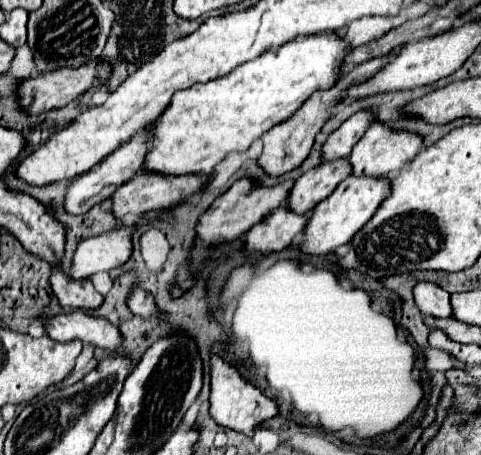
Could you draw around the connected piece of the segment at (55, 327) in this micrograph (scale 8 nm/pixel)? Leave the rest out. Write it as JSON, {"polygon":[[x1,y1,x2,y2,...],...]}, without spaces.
{"polygon":[[85,311,59,313,45,323,47,335,55,341,71,341,79,339,85,343,93,343,99,349,109,353,117,351,123,345,123,335,117,325,113,325,105,317,93,317]]}

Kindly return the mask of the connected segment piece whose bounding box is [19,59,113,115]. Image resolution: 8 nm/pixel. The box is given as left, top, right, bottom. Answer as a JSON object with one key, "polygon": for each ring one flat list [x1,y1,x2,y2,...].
{"polygon":[[101,59,101,61,93,61,93,63,87,63,83,67,77,67,77,69,61,69,61,71,51,71,51,73,37,75,33,79,25,79,19,85,21,105,23,105,23,109,27,109,29,113,35,113,35,115,43,113,43,111,49,111,53,107,55,109,65,107,69,101,75,101,77,97,81,97,89,89,103,87,107,83,107,79,111,77,111,73,113,73,111,63,107,59]]}

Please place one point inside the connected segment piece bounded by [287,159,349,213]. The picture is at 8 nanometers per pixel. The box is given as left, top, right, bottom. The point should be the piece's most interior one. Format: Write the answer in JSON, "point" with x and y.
{"point":[311,187]}

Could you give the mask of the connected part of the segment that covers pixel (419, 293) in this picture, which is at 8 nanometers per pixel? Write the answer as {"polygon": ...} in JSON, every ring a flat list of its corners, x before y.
{"polygon":[[417,283,413,289,415,303,421,309,423,315,433,315,433,317,451,317,451,303,449,303,449,293,435,283]]}

